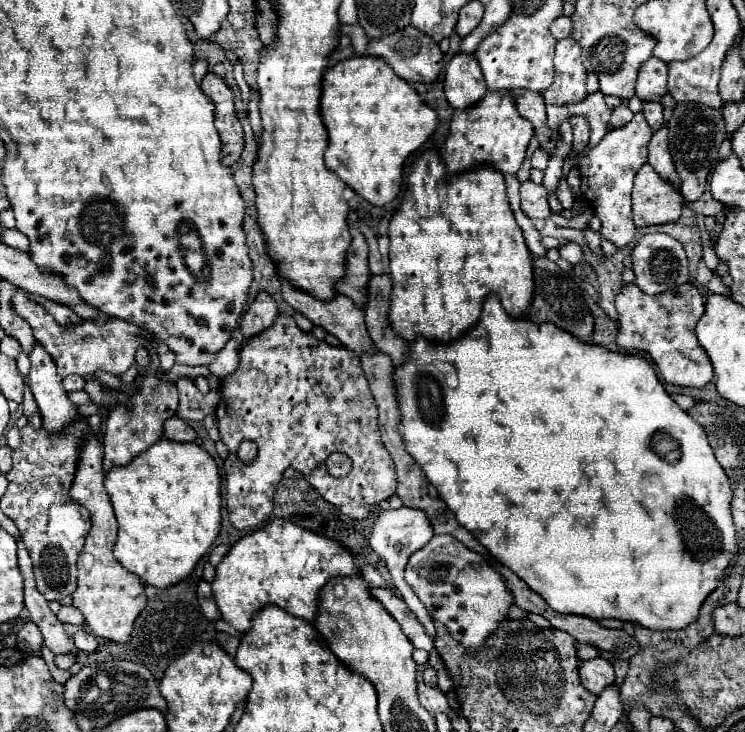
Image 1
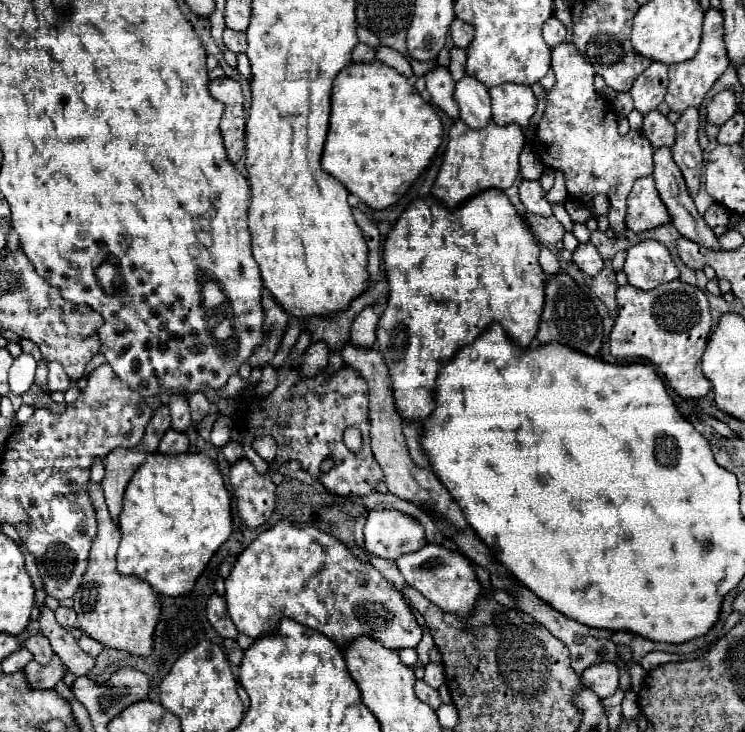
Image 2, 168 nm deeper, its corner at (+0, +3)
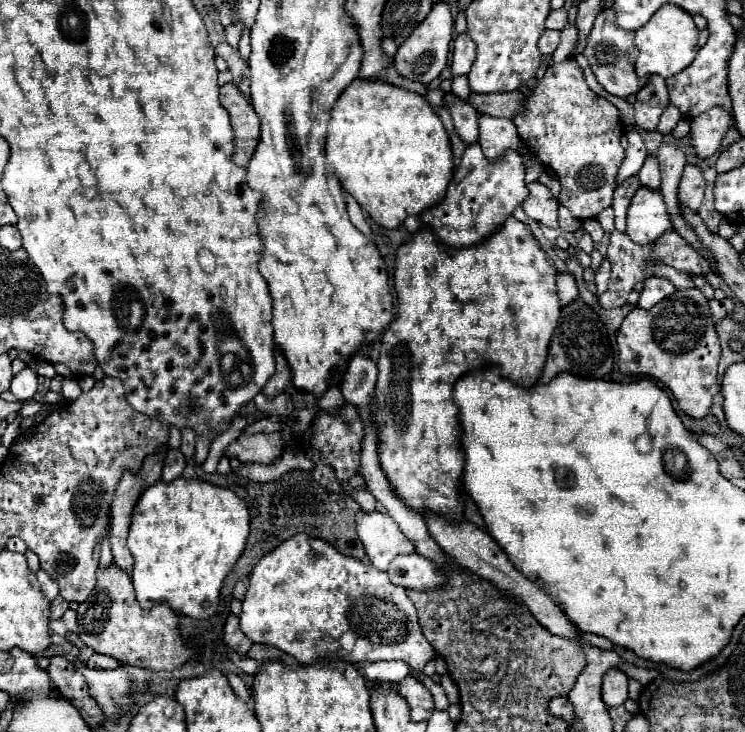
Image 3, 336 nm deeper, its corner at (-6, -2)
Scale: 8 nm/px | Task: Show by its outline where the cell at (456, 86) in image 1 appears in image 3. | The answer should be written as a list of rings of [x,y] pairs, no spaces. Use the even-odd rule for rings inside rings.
[[[479,115],[479,145],[489,161],[501,159],[507,151],[521,151],[521,139],[511,119]]]

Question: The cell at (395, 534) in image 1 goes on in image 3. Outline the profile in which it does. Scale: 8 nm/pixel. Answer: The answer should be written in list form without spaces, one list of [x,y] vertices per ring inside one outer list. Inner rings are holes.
[[[359,509],[355,525],[369,561],[379,571],[387,571],[395,555],[407,555],[415,551],[413,543],[405,535],[401,535],[397,523],[387,513],[365,513],[363,509]]]

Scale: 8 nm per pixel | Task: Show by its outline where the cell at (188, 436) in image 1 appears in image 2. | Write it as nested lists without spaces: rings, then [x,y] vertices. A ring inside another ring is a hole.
[[[169,428],[159,442],[159,452],[163,454],[181,454],[189,450],[189,438],[185,432],[177,432]]]

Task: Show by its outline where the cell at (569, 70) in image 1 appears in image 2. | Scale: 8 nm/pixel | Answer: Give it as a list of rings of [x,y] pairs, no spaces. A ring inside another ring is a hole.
[[[561,42],[553,48],[553,72],[555,86],[547,92],[547,108],[537,128],[535,148],[549,168],[565,172],[567,192],[577,200],[591,202],[597,194],[607,194],[611,202],[609,228],[617,238],[625,238],[627,196],[633,180],[653,172],[653,146],[641,130],[629,130],[625,136],[617,132],[615,112],[593,88],[593,66],[585,62],[571,42]]]

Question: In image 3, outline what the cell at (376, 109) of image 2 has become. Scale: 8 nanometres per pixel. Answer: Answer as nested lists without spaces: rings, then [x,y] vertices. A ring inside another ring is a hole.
[[[355,79],[337,99],[329,121],[327,161],[337,173],[343,189],[351,193],[361,209],[385,229],[397,229],[407,215],[419,215],[427,207],[439,203],[453,179],[453,151],[449,135],[433,107],[425,97],[379,79]]]

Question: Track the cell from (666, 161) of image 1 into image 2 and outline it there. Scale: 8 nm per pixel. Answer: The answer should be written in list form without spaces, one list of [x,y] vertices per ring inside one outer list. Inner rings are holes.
[[[667,146],[657,148],[655,154],[653,154],[653,162],[655,162],[653,178],[655,178],[657,190],[659,190],[659,194],[661,194],[661,200],[663,200],[663,204],[667,206],[667,210],[669,210],[669,214],[671,214],[671,218],[673,218],[671,222],[675,224],[675,228],[677,228],[685,238],[689,238],[689,240],[693,240],[693,242],[697,242],[697,244],[701,244],[701,246],[705,246],[705,248],[719,248],[713,230],[705,224],[703,216],[697,212],[697,208],[695,208],[695,204],[693,204],[693,198],[691,198],[689,192],[685,190],[685,180],[681,178],[679,166],[677,166],[677,164],[673,162],[673,158],[671,158],[671,150],[669,150]]]

